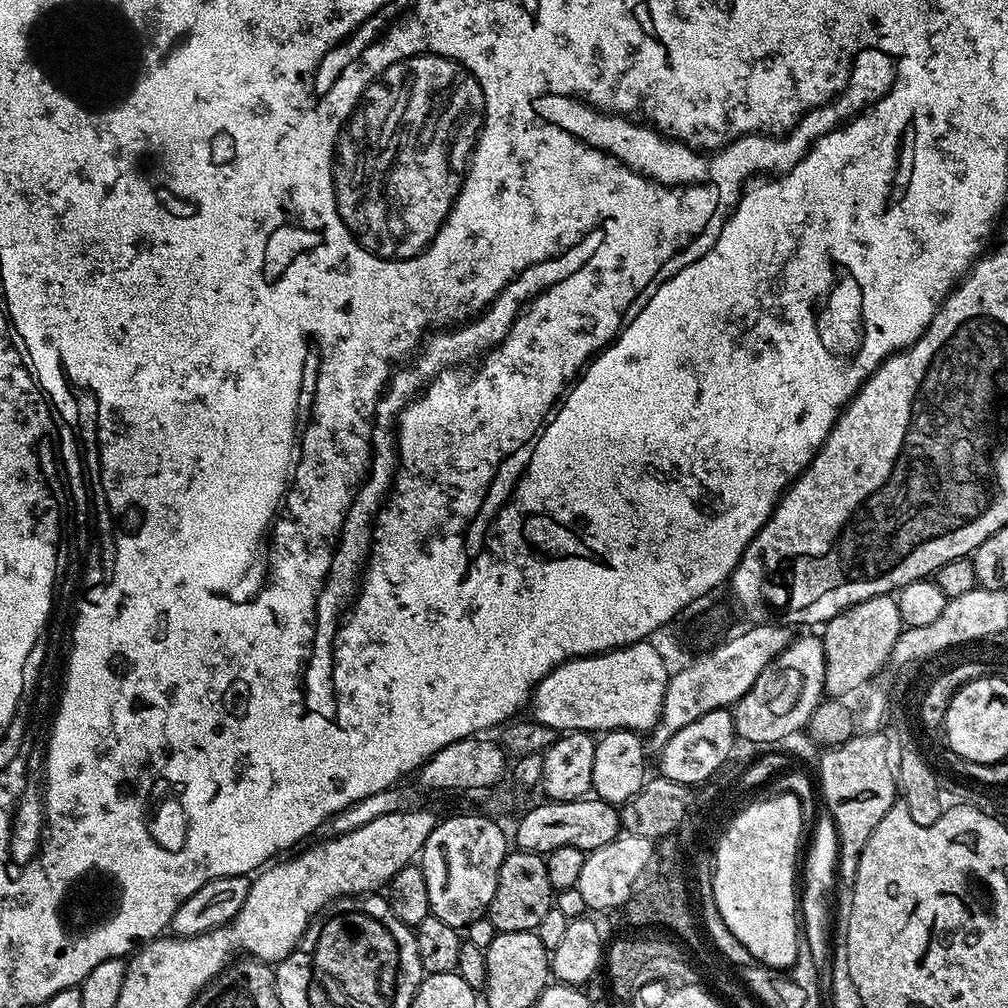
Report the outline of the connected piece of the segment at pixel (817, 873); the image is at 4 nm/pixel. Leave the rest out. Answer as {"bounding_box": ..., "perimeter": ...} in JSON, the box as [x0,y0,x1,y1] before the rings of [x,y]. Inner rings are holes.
{"bounding_box":[798,814,838,986],"perimeter":[[[821,814],[816,820],[816,825],[811,825],[810,836],[812,841],[807,841],[806,851],[802,856],[802,891],[798,896],[798,912],[802,917],[802,932],[806,937],[806,942],[810,946],[810,954],[814,958],[814,966],[820,973],[821,985],[828,986],[832,976],[828,971],[832,968],[832,944],[828,941],[828,915],[832,912],[832,895],[838,892],[838,877],[836,874],[836,863],[838,862],[838,834],[832,821],[832,817]]]}

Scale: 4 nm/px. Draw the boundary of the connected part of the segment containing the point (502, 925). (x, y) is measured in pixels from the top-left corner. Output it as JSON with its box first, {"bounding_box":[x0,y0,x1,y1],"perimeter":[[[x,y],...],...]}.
{"bounding_box":[486,851,554,932],"perimeter":[[[509,851],[502,862],[502,870],[498,870],[498,886],[494,890],[494,898],[490,902],[486,918],[496,927],[497,932],[530,932],[535,930],[538,922],[542,922],[546,910],[554,906],[554,889],[546,874],[546,859],[538,852]]]}

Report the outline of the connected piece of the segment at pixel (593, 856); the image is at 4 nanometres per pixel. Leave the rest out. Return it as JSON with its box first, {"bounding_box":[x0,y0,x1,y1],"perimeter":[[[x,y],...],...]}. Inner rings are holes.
{"bounding_box":[575,832,654,912],"perimeter":[[[624,832],[614,838],[614,842],[606,842],[606,846],[598,846],[598,850],[587,853],[582,862],[582,874],[578,874],[575,888],[582,894],[582,900],[588,910],[604,912],[607,908],[623,909],[632,897],[638,881],[648,871],[648,864],[654,855],[654,842],[650,838],[642,838],[638,834]]]}

